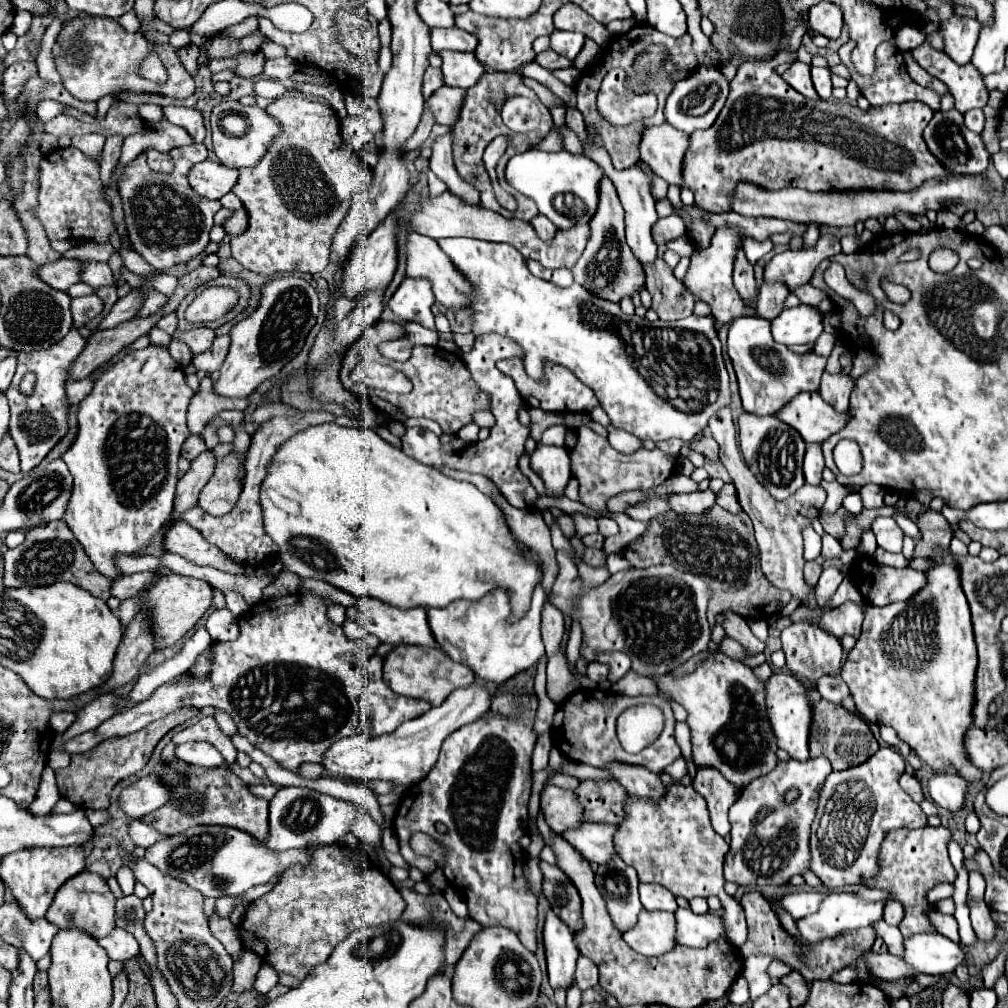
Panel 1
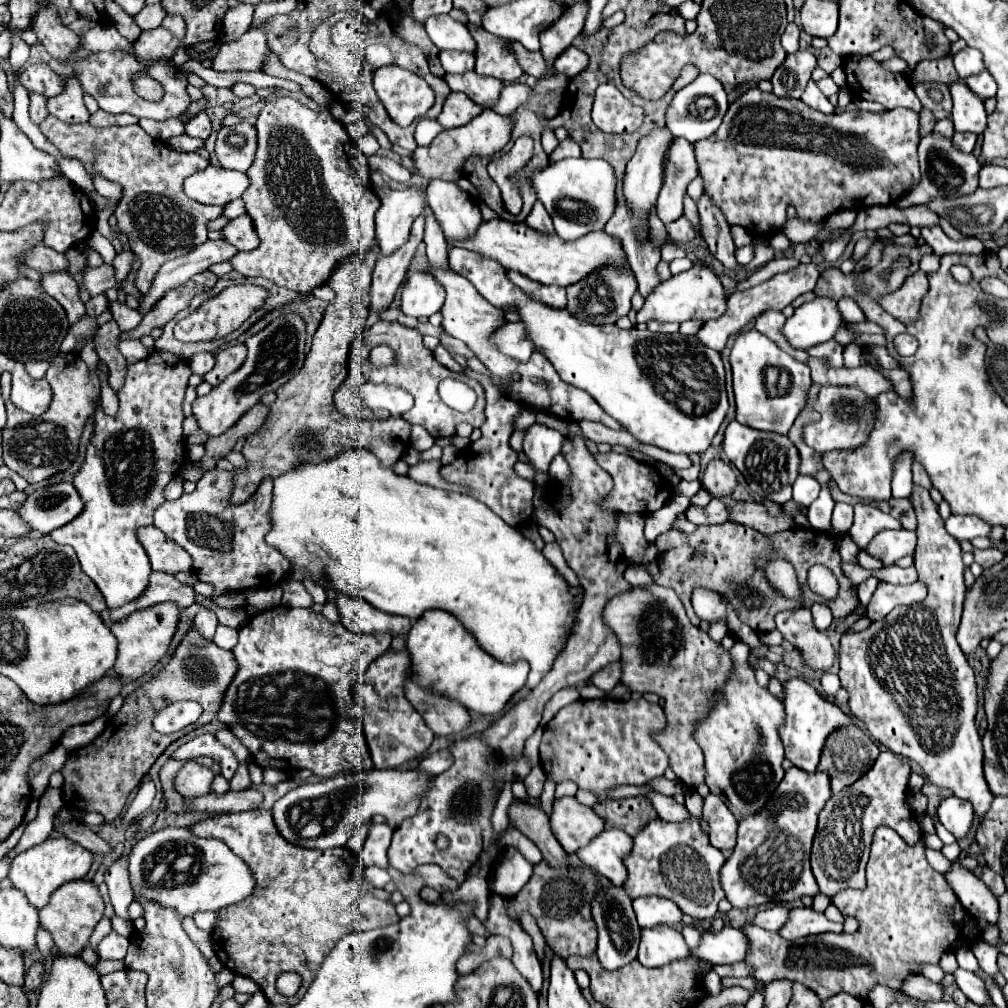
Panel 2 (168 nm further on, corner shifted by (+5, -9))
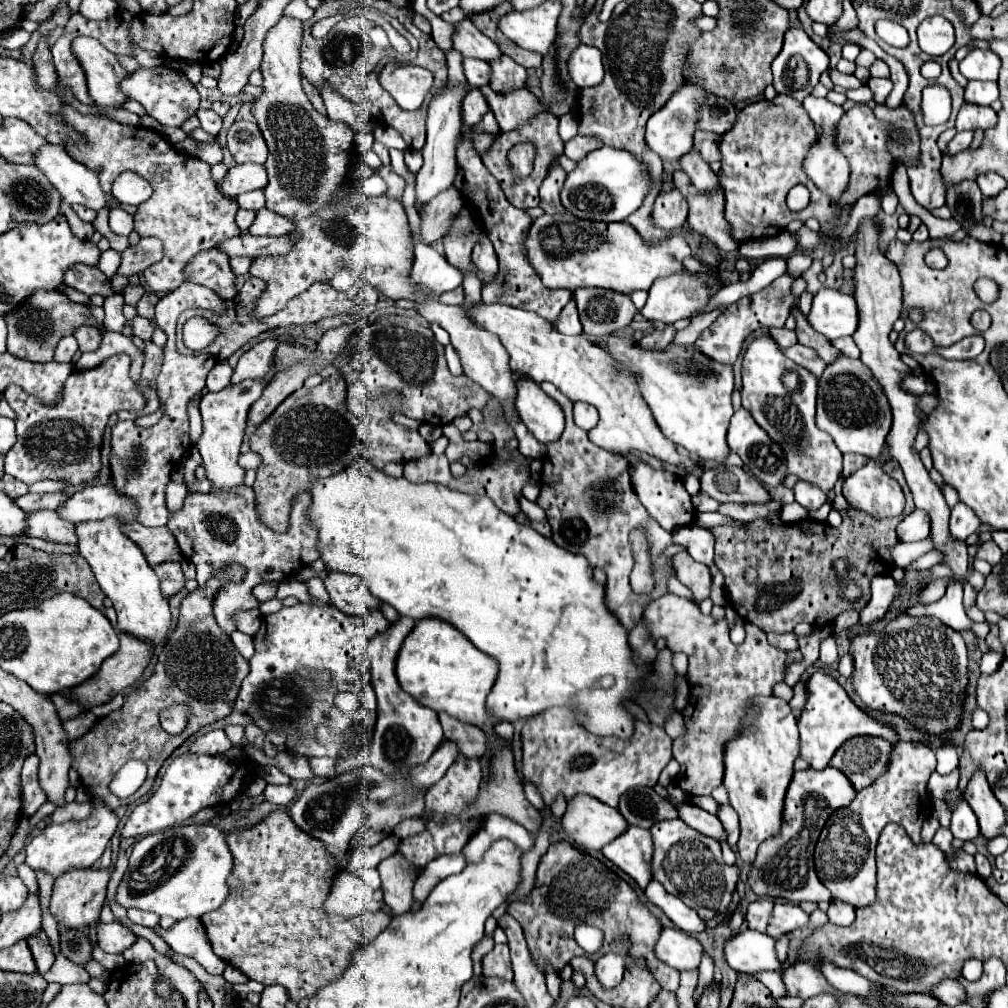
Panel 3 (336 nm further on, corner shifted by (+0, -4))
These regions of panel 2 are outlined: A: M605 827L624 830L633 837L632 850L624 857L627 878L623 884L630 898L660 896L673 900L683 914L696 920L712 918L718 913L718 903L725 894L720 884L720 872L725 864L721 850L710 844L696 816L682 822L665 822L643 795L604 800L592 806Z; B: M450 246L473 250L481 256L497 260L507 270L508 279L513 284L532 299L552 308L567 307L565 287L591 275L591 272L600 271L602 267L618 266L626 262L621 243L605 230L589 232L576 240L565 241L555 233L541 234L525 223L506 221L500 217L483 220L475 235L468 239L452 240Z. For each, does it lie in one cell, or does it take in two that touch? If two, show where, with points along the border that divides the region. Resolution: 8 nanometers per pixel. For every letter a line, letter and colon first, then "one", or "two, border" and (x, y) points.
A: two, border (658, 817), (650, 819), (633, 837)
B: two, border (507, 271), (515, 270), (537, 282), (564, 287)

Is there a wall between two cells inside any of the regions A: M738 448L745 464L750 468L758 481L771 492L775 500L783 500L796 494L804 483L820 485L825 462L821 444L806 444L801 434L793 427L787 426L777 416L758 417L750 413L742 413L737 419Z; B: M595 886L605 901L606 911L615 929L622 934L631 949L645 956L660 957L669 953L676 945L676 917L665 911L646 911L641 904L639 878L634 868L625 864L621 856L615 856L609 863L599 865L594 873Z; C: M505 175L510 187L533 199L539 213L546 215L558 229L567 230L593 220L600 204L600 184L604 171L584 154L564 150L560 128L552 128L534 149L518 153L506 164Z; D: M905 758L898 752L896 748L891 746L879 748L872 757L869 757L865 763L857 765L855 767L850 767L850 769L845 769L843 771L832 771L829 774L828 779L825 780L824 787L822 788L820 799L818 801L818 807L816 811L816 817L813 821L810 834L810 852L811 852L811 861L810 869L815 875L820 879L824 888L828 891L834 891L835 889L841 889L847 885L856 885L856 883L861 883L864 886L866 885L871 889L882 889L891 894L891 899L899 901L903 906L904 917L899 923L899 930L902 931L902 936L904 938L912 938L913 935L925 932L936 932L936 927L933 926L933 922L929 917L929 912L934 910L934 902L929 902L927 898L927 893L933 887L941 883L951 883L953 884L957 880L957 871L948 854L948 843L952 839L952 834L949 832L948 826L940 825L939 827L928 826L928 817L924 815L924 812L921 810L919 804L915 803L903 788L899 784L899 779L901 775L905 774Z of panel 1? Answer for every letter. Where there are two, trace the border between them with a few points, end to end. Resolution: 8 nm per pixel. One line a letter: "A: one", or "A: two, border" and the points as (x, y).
A: two, border (806, 445), (802, 462), (802, 474), (805, 482)
B: two, border (644, 908), (640, 911), (635, 925), (622, 934)
C: two, border (535, 147), (548, 151), (563, 150)
D: two, border (927, 826), (892, 829), (879, 845), (876, 874), (859, 882)

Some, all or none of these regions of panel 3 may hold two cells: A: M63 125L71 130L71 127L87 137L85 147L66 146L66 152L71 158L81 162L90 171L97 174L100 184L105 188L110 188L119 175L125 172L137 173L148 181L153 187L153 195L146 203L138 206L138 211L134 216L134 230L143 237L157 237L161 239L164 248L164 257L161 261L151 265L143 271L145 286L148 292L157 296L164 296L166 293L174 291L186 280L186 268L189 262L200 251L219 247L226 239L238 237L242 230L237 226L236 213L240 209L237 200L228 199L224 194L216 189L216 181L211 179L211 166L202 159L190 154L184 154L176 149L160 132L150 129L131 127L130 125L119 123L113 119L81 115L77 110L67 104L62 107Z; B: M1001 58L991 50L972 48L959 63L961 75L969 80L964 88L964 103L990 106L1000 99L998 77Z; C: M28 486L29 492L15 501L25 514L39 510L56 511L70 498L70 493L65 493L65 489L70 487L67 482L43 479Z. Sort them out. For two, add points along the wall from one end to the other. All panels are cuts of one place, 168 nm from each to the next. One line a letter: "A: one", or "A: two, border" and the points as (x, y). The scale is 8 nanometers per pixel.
A: one
B: two, border (969, 80), (993, 80), (997, 82)
C: two, border (64, 491), (46, 492), (29, 492)

